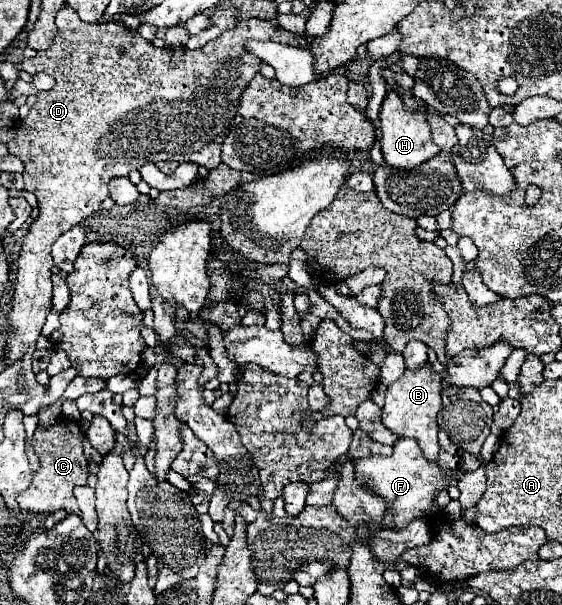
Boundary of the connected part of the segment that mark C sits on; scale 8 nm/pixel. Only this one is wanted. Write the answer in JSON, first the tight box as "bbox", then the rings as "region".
{"bbox":[17,417,89,515],"region":[[[59,417],[57,425],[51,429],[41,429],[41,427],[35,429],[33,447],[35,447],[35,455],[39,455],[41,467],[39,467],[39,471],[35,471],[31,487],[17,497],[23,511],[51,515],[51,513],[63,509],[67,515],[79,513],[73,489],[77,485],[87,485],[87,467],[89,467],[89,463],[83,455],[81,439],[83,439],[81,427],[77,425],[77,421],[67,419],[67,417],[63,417],[63,419]]]}

